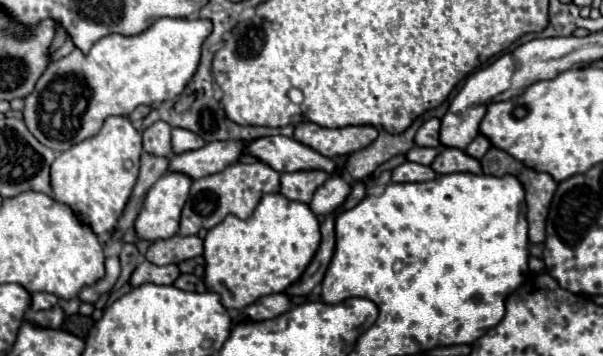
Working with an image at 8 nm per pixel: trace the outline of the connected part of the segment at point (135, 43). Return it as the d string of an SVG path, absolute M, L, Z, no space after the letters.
M160 18L136 36L112 34L98 40L88 54L74 48L68 56L52 62L34 92L24 98L28 130L44 146L64 152L100 132L108 116L128 116L140 104L174 100L196 74L202 44L210 32L212 20Z

